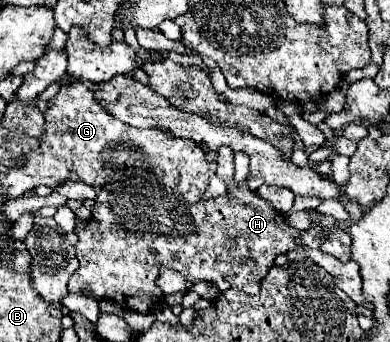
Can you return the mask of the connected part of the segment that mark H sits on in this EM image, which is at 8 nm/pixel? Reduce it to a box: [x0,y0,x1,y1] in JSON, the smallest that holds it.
[69,147,301,315]

